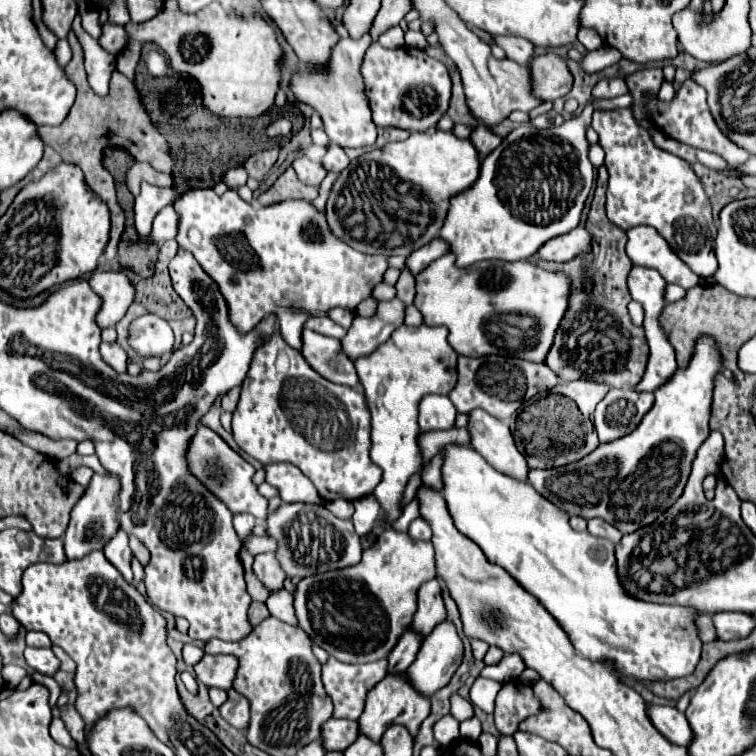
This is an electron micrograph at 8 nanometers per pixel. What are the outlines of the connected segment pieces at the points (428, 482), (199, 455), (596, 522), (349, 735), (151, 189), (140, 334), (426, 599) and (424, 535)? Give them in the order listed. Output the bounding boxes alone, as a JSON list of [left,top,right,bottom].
[[422,452,442,490],[188,426,268,520],[588,518,622,544],[320,718,358,752],[134,184,176,236],[128,314,174,358],[412,578,446,638],[408,518,432,540]]

